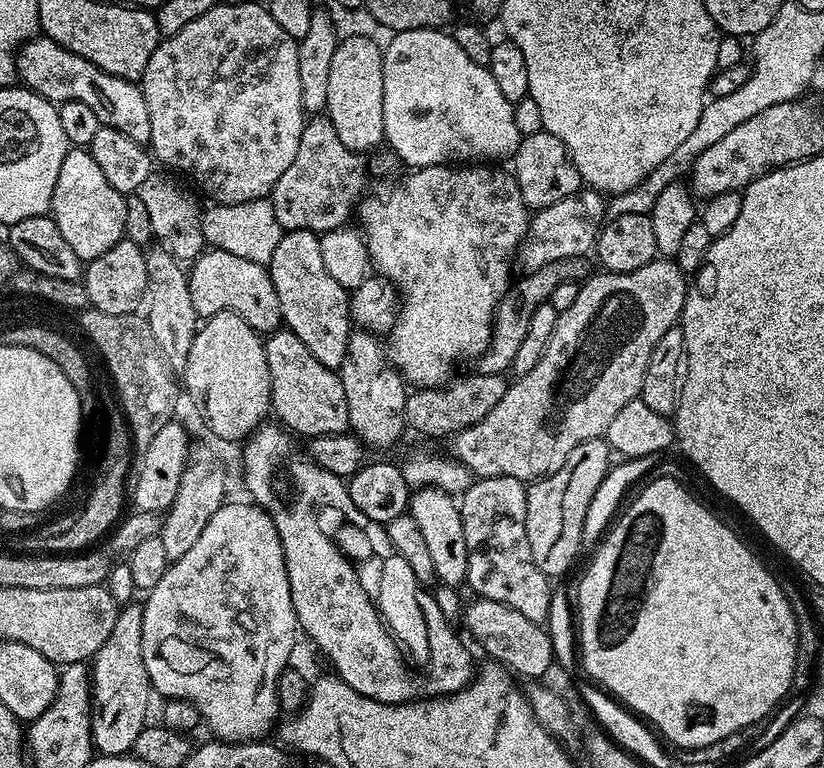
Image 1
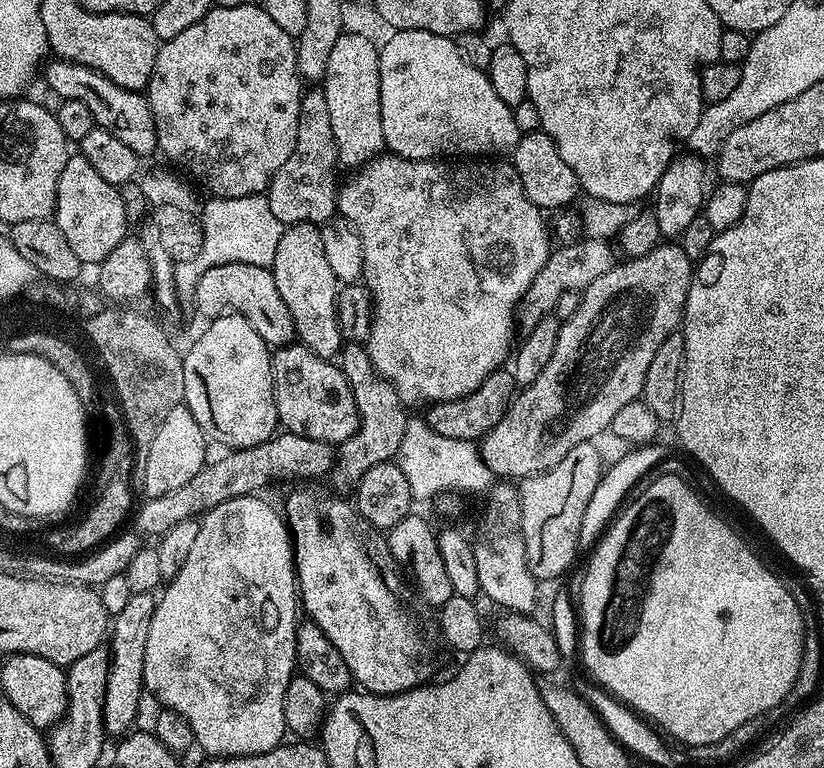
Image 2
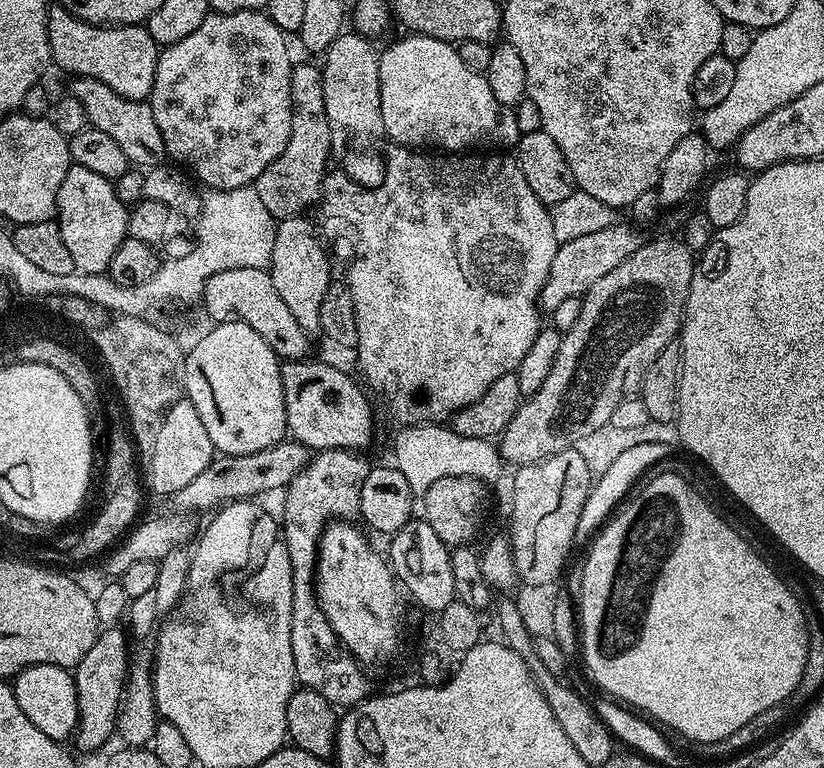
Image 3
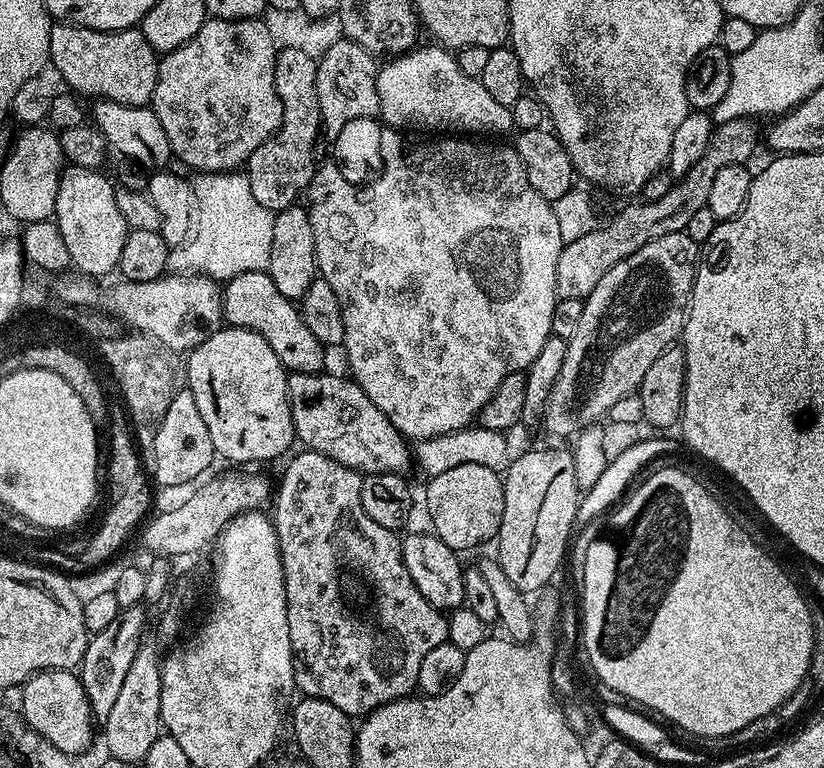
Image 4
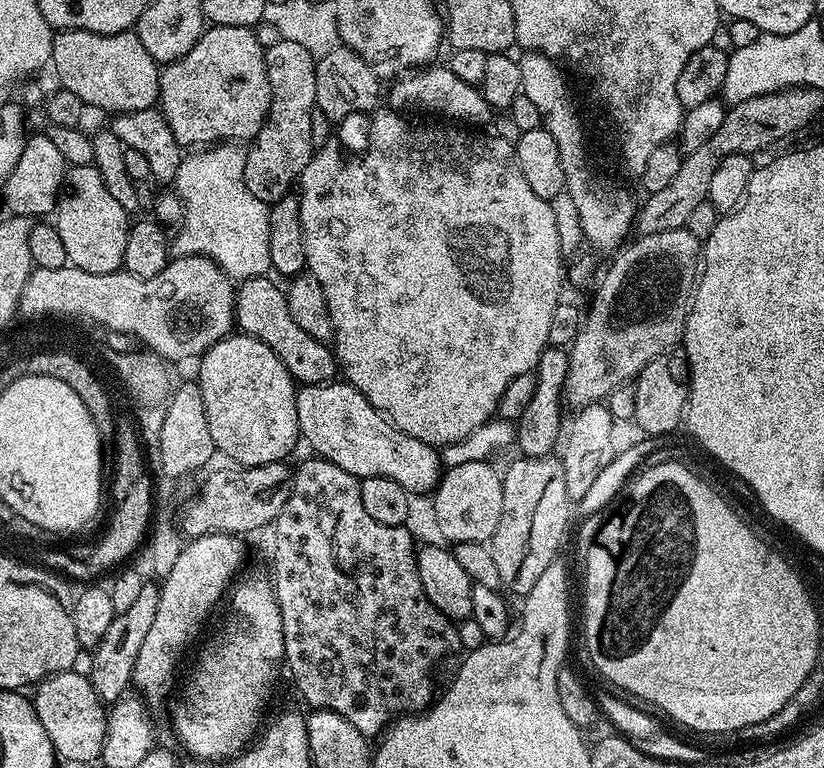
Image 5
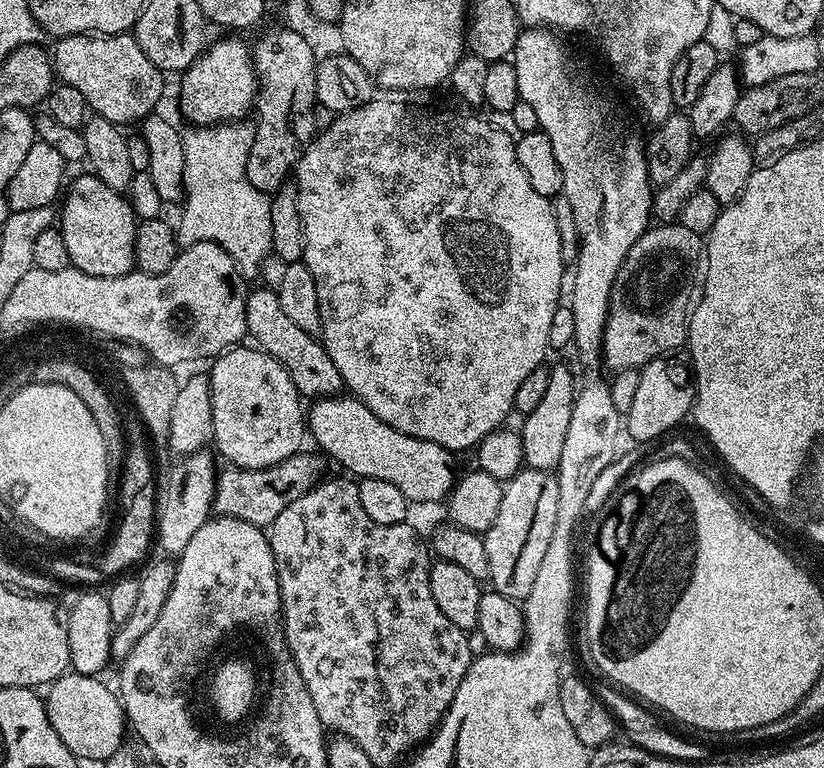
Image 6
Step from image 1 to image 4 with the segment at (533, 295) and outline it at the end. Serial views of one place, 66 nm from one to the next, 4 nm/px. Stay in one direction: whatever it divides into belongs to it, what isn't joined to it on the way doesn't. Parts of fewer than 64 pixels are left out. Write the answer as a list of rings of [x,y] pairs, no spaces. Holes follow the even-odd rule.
[[[747,119],[731,120],[726,124],[719,125],[712,133],[710,146],[706,146],[706,154],[702,154],[702,158],[698,158],[698,162],[694,162],[694,166],[690,166],[690,170],[686,170],[686,174],[679,177],[673,183],[672,188],[666,190],[666,194],[662,194],[662,198],[639,202],[640,204],[632,204],[636,202],[625,203],[628,205],[613,220],[608,220],[605,224],[603,221],[599,226],[590,229],[586,234],[582,234],[582,238],[574,238],[574,242],[565,244],[562,254],[558,254],[558,266],[556,267],[557,297],[561,300],[578,298],[584,301],[594,290],[594,286],[598,286],[598,282],[602,282],[603,276],[614,266],[618,266],[618,262],[630,258],[630,254],[634,254],[634,250],[642,250],[642,246],[646,246],[646,242],[654,242],[654,238],[662,238],[662,234],[685,231],[691,216],[696,211],[708,207],[710,190],[714,186],[714,177],[717,176],[718,170],[722,170],[722,166],[747,165],[749,163],[748,159],[751,158],[752,151],[756,148],[756,139],[759,136],[761,139],[762,136],[761,129],[759,132],[752,124],[755,123],[751,119]]]

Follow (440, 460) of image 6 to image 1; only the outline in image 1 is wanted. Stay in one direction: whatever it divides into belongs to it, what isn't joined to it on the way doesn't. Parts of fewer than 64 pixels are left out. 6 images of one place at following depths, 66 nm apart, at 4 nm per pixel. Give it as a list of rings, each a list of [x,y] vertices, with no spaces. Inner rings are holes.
[[[287,330],[271,333],[264,340],[264,349],[266,366],[270,366],[272,412],[289,433],[300,438],[311,438],[349,431],[346,390],[342,390],[337,369],[322,366],[322,362],[306,350],[302,338]]]

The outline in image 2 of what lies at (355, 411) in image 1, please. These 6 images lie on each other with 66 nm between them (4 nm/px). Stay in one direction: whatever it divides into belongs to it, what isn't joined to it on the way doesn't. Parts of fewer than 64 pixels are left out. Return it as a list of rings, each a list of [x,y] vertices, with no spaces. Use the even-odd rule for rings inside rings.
[[[345,343],[338,353],[338,363],[346,382],[350,382],[350,390],[354,394],[354,406],[358,410],[360,419],[360,425],[352,436],[339,445],[330,469],[330,479],[332,478],[333,484],[331,487],[337,493],[348,494],[355,489],[362,474],[370,470],[370,466],[387,464],[397,455],[409,417],[404,416],[406,405],[398,398],[394,386],[389,380],[383,380],[378,370],[374,370],[374,362],[370,362],[367,347],[363,343]]]

